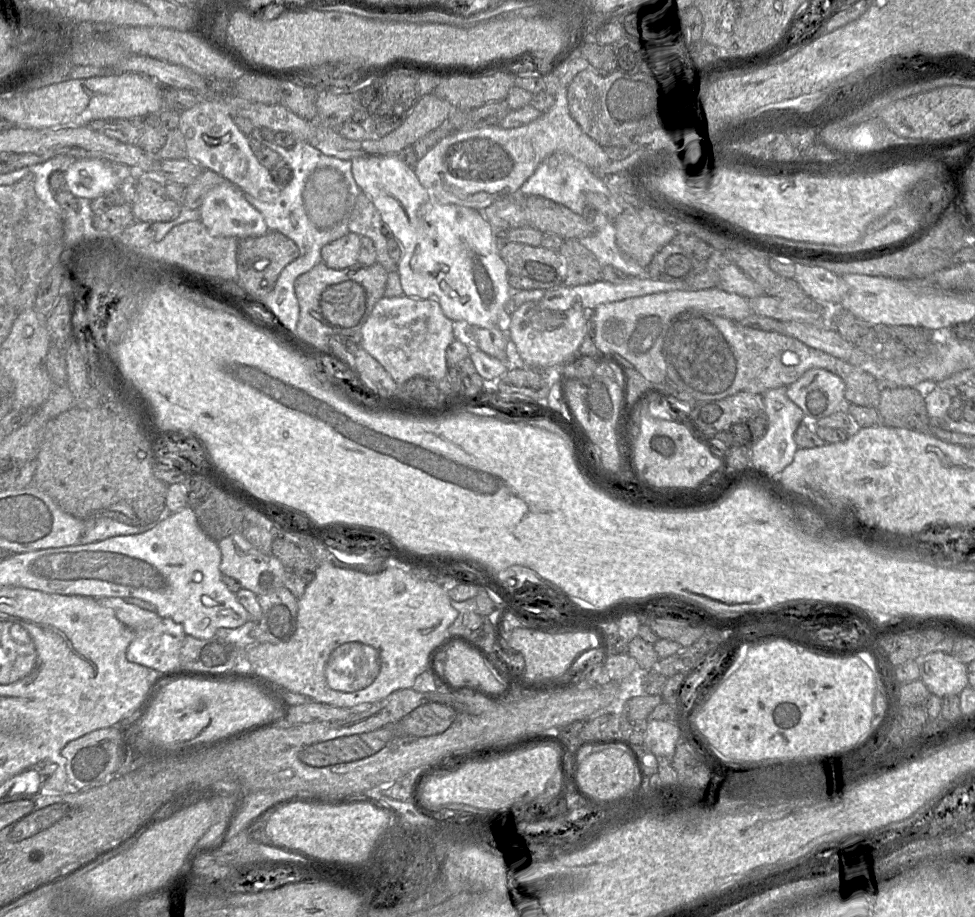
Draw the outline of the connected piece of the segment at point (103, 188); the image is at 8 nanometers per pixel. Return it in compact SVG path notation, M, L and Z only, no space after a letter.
M76 159L63 172L66 189L76 198L90 200L116 189L120 185L120 178L114 173L111 163L101 159Z

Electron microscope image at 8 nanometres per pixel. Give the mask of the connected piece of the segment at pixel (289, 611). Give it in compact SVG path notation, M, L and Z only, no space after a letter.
M284 586L257 597L262 614L251 636L257 643L290 640L296 631L298 599Z

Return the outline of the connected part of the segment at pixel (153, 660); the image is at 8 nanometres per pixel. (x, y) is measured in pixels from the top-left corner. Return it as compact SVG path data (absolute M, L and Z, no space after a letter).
M170 618L150 628L133 629L135 636L126 657L129 662L161 673L180 667L180 650L186 636L183 627Z

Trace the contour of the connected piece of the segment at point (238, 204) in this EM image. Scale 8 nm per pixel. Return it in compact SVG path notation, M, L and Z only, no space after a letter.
M229 181L209 190L199 211L201 223L212 236L244 239L263 236L269 231L262 214L245 199L244 193Z

